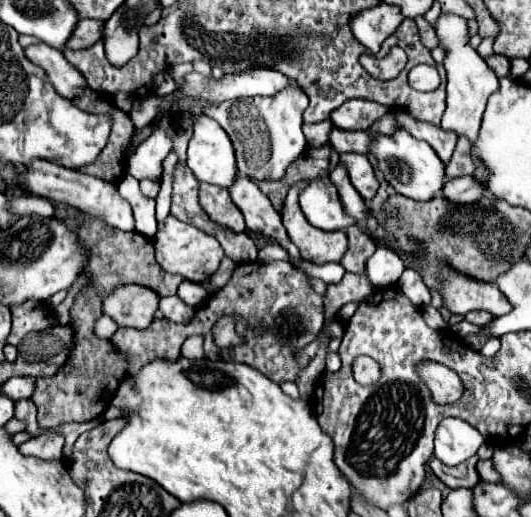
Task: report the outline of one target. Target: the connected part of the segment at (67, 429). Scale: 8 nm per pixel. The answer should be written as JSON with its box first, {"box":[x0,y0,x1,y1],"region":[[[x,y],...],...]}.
{"box":[55,419,101,463],"region":[[[93,419],[84,423],[65,423],[61,427],[57,427],[55,431],[61,433],[65,437],[65,449],[63,449],[63,461],[67,463],[69,461],[69,455],[71,455],[71,449],[73,449],[73,443],[77,441],[77,437],[82,433],[89,431],[101,423],[101,419]]]}

